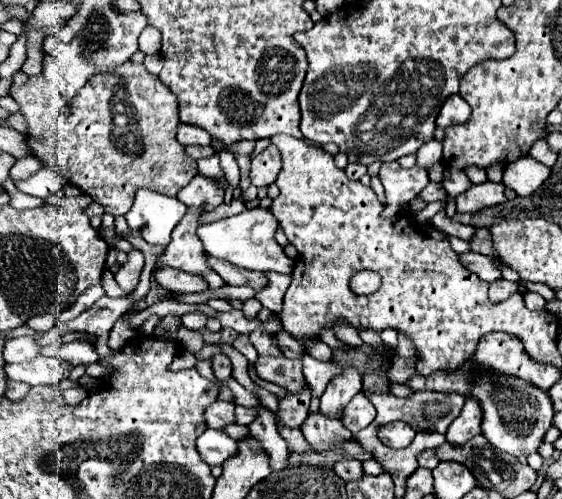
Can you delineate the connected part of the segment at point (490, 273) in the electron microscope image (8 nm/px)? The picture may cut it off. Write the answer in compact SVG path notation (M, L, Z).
M467 252L467 254L461 254L459 260L463 262L465 268L469 268L473 274L477 274L477 276L479 276L481 280L485 280L485 282L495 282L495 280L503 278L499 266L497 266L491 258L483 256L483 254Z

